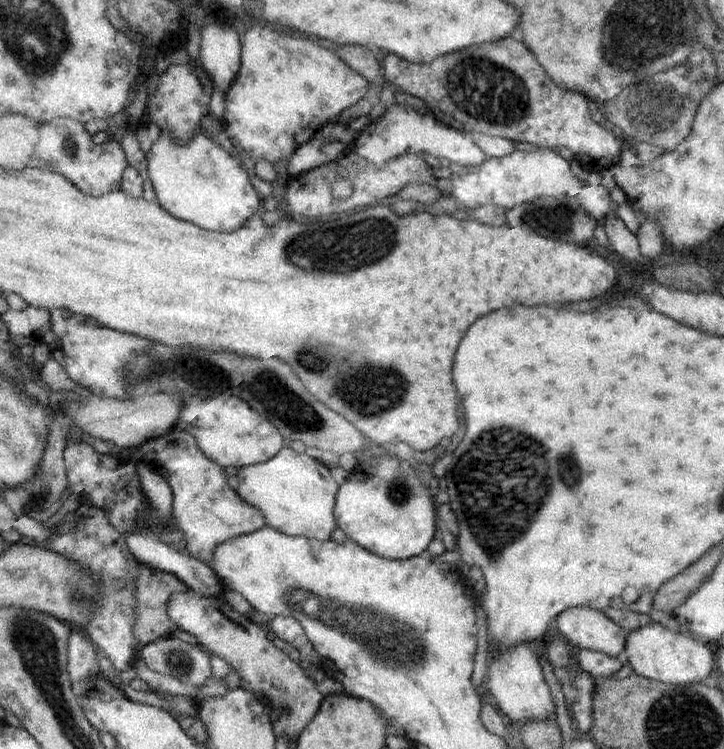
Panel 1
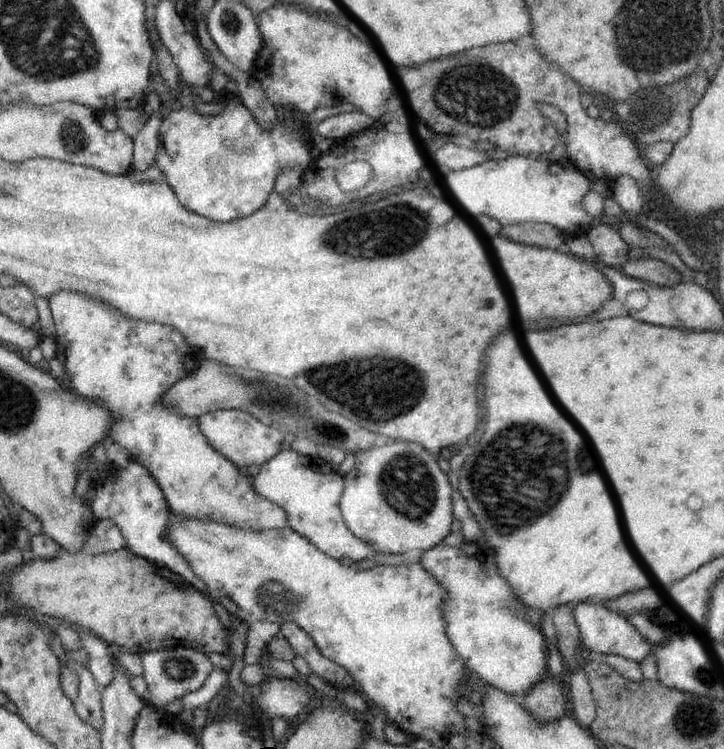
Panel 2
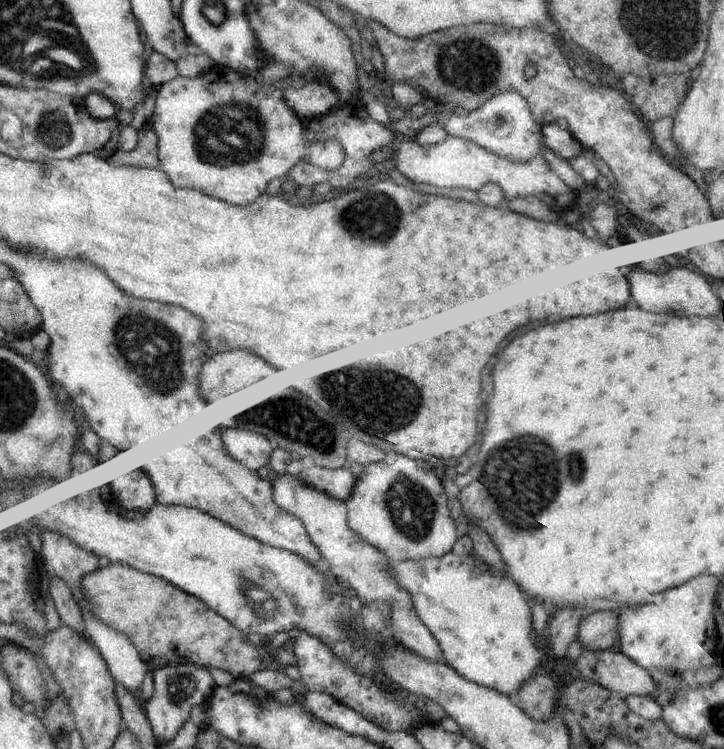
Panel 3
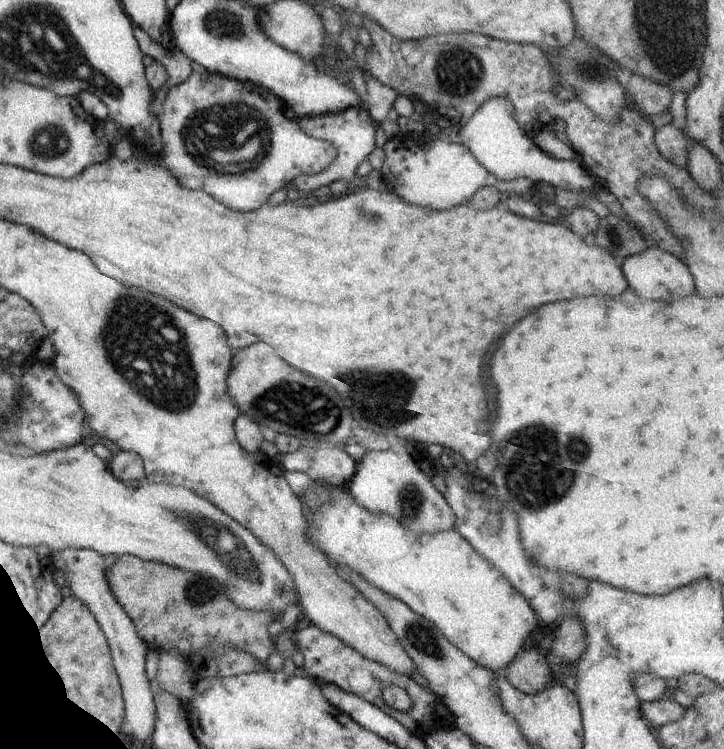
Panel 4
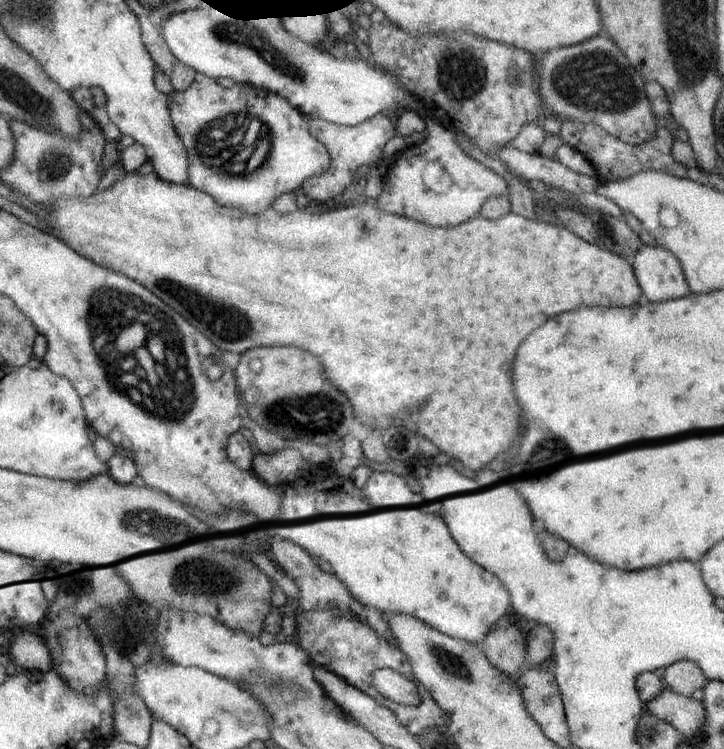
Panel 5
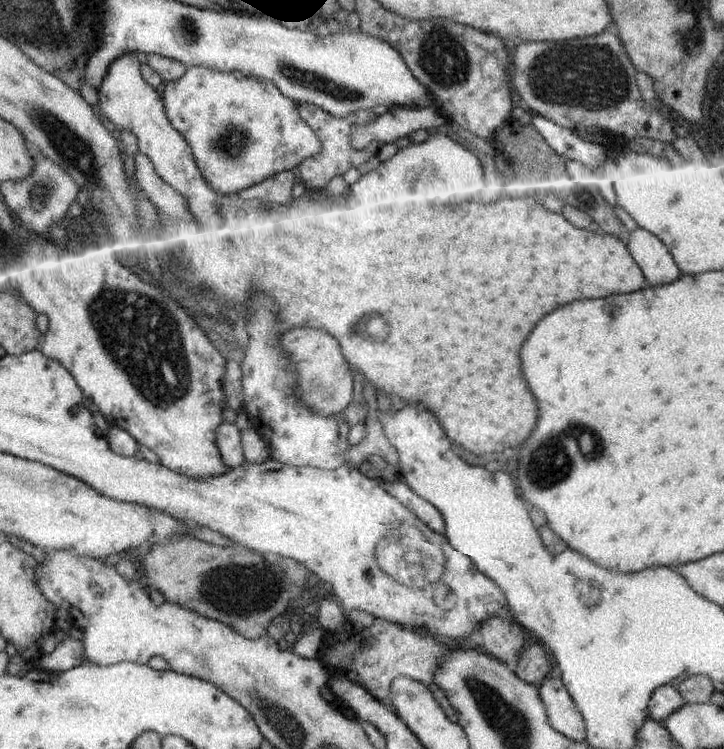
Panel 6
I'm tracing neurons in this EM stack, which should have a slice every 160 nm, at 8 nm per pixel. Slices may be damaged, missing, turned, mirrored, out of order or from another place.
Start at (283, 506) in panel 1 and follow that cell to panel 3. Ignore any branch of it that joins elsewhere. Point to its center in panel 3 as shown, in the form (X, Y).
(349, 558)

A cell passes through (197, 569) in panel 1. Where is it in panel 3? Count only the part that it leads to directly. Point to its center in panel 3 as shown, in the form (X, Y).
(132, 489)

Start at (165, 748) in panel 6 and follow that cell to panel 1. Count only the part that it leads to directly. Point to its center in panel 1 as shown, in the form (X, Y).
(190, 663)

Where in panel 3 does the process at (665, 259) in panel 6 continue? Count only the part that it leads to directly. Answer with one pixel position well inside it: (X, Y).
(689, 294)

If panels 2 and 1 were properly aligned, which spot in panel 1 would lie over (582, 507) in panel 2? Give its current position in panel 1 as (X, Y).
(573, 512)

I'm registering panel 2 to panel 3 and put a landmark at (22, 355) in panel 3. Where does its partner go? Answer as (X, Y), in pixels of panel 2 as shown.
(25, 360)

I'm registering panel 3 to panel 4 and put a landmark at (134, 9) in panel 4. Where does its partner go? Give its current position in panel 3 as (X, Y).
(136, 4)

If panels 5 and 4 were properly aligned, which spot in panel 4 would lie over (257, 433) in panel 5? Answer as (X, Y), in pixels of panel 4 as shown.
(262, 423)

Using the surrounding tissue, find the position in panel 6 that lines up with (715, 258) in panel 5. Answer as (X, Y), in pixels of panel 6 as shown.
(712, 250)

